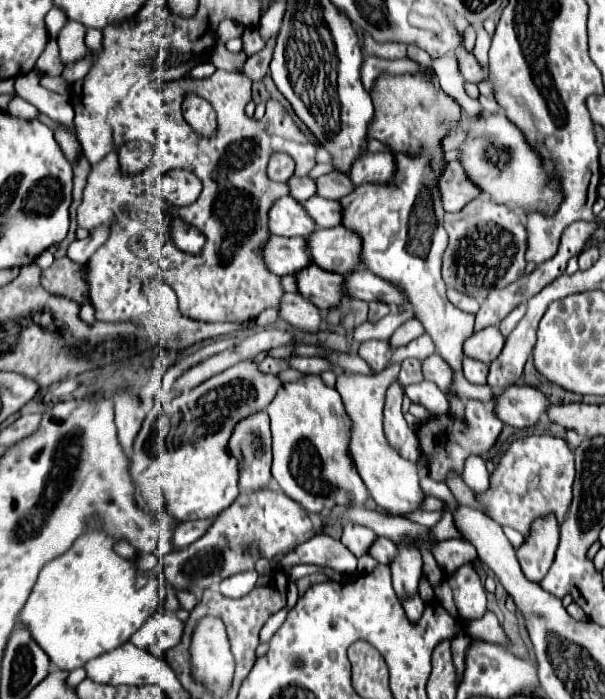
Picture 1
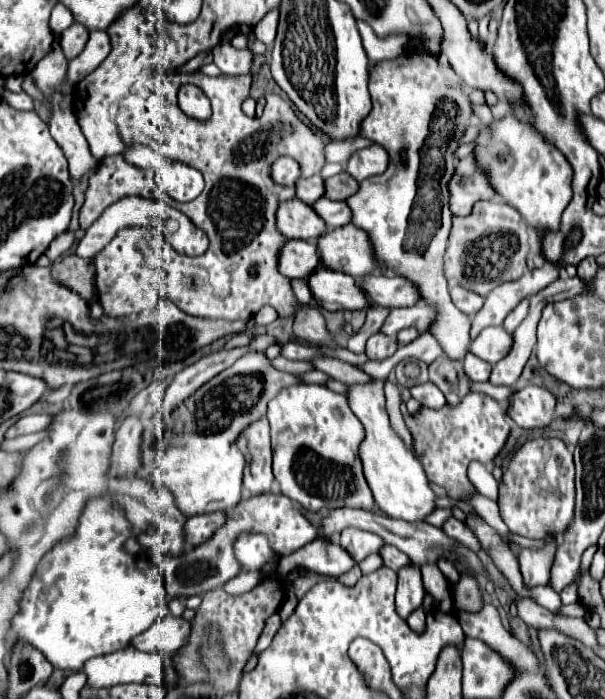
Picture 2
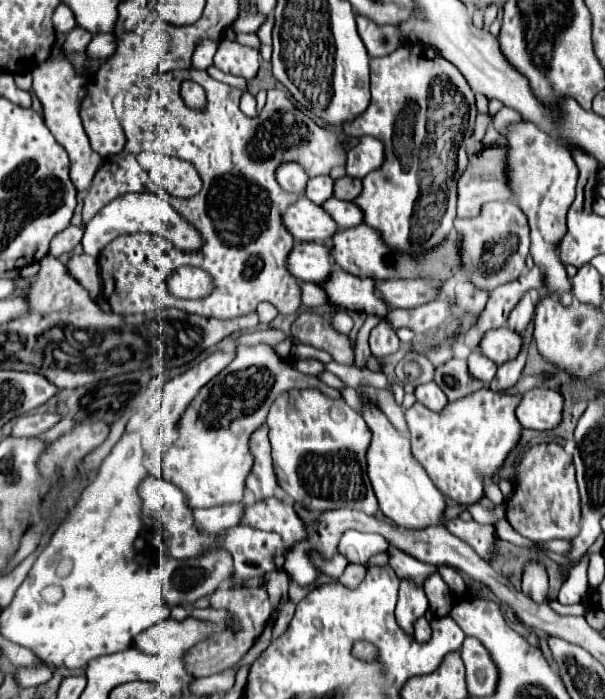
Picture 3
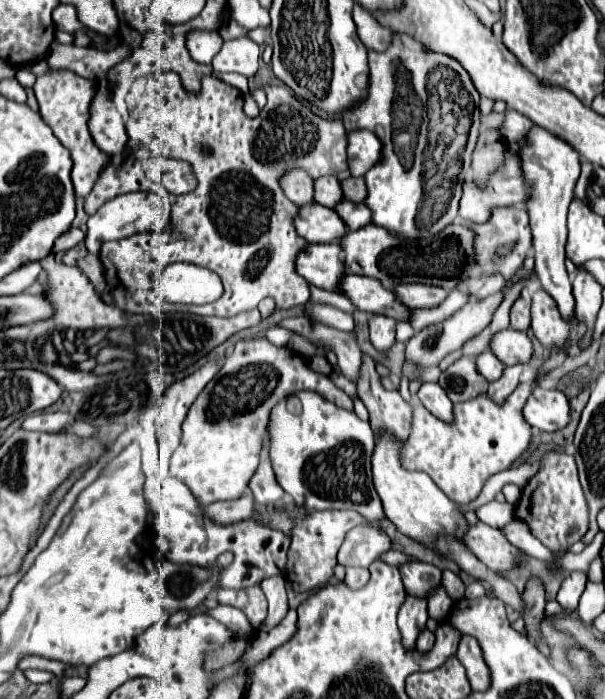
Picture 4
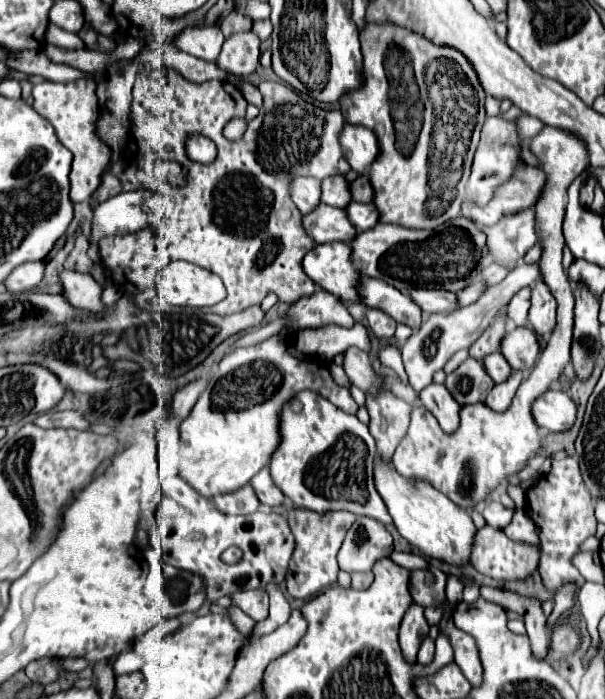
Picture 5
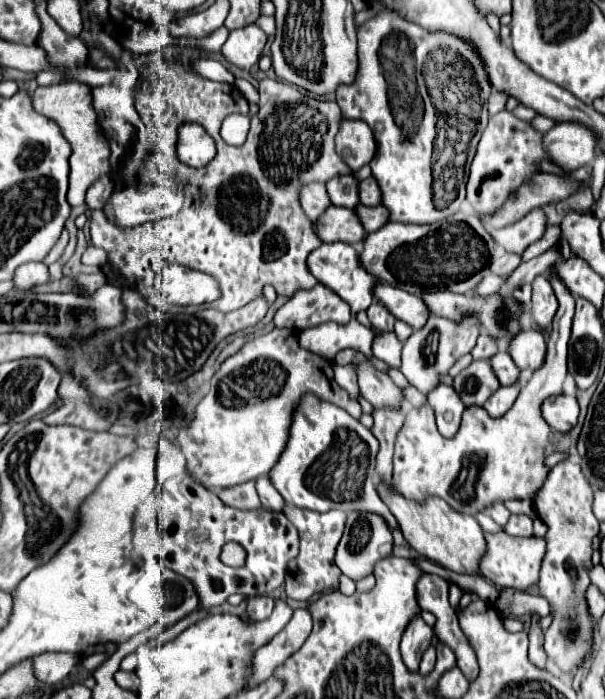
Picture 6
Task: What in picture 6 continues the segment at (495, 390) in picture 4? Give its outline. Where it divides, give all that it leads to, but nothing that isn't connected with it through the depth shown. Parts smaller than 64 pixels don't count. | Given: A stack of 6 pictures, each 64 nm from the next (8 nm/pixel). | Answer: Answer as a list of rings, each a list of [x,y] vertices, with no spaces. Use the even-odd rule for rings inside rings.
[[[520,384],[502,386],[498,392],[494,392],[494,394],[486,400],[484,410],[486,410],[492,418],[500,418],[500,416],[504,416],[504,414],[512,408],[512,404],[516,402],[516,396],[518,396],[518,392],[520,392],[518,386],[520,386]]]

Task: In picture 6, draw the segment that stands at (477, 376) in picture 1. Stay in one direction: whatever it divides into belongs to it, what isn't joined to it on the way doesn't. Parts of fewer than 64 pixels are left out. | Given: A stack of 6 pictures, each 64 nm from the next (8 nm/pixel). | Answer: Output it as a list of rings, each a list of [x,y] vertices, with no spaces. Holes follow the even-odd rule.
[[[498,352],[496,356],[492,356],[490,360],[498,380],[502,386],[508,386],[508,384],[516,384],[516,380],[520,378],[520,370],[516,368],[514,360],[508,356],[508,352]]]

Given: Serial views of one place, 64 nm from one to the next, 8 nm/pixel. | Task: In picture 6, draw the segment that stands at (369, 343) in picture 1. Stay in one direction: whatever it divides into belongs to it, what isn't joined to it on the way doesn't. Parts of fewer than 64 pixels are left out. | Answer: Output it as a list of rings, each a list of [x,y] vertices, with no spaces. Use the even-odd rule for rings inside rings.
[[[376,300],[370,304],[370,308],[366,310],[366,314],[368,314],[368,318],[370,318],[374,330],[378,330],[378,332],[392,330],[394,320],[396,320],[396,318],[384,308],[384,304],[376,304]]]

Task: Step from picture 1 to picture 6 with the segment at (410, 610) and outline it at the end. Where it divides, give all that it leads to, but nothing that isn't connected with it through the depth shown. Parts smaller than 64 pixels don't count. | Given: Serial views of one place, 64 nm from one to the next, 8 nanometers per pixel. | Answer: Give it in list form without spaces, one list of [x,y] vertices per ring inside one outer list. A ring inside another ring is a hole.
[[[430,646],[430,648],[424,652],[424,658],[422,658],[422,662],[420,662],[420,674],[422,674],[422,676],[428,676],[428,674],[434,670],[434,666],[436,666],[436,650],[434,650],[434,646]]]

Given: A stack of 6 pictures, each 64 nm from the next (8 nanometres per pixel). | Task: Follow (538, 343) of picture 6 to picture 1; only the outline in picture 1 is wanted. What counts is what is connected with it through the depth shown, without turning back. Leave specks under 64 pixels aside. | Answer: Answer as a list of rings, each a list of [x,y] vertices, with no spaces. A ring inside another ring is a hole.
[[[496,326],[478,330],[464,342],[464,354],[490,364],[492,360],[496,360],[496,356],[500,356],[504,348],[504,340],[506,338]]]

